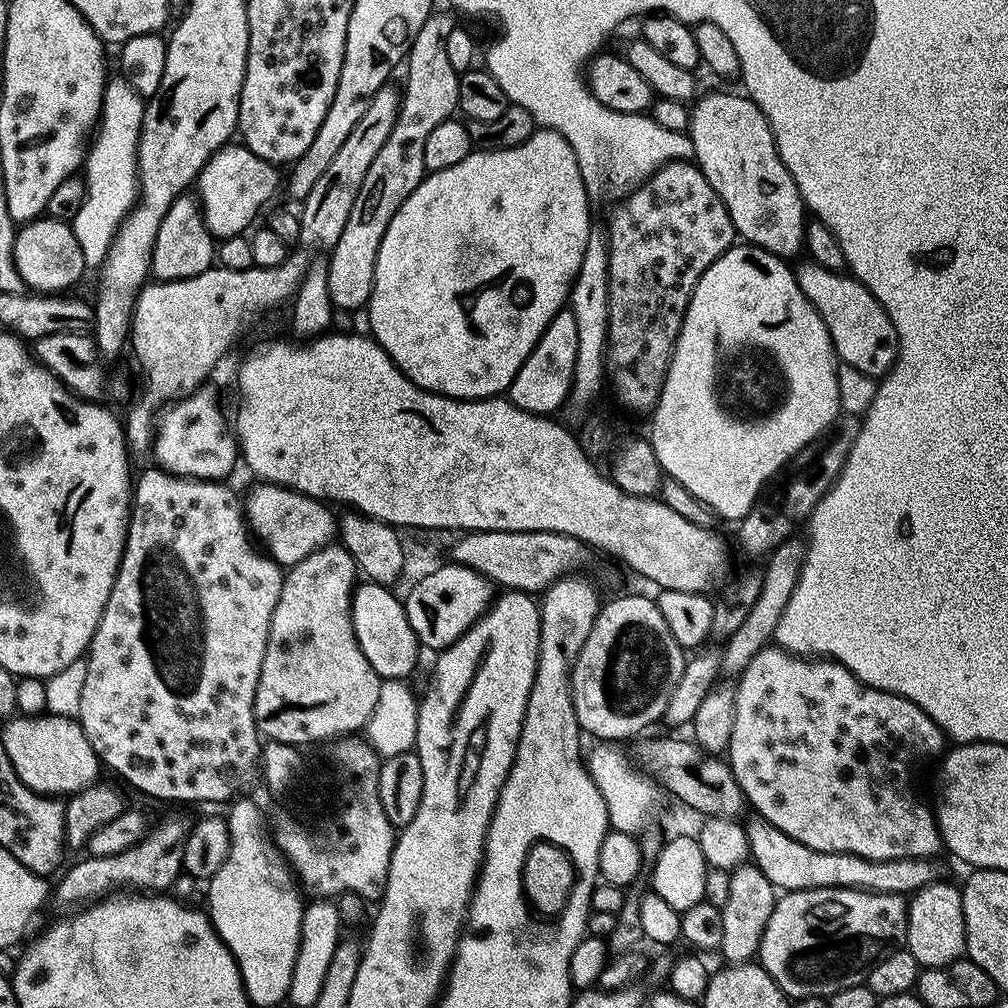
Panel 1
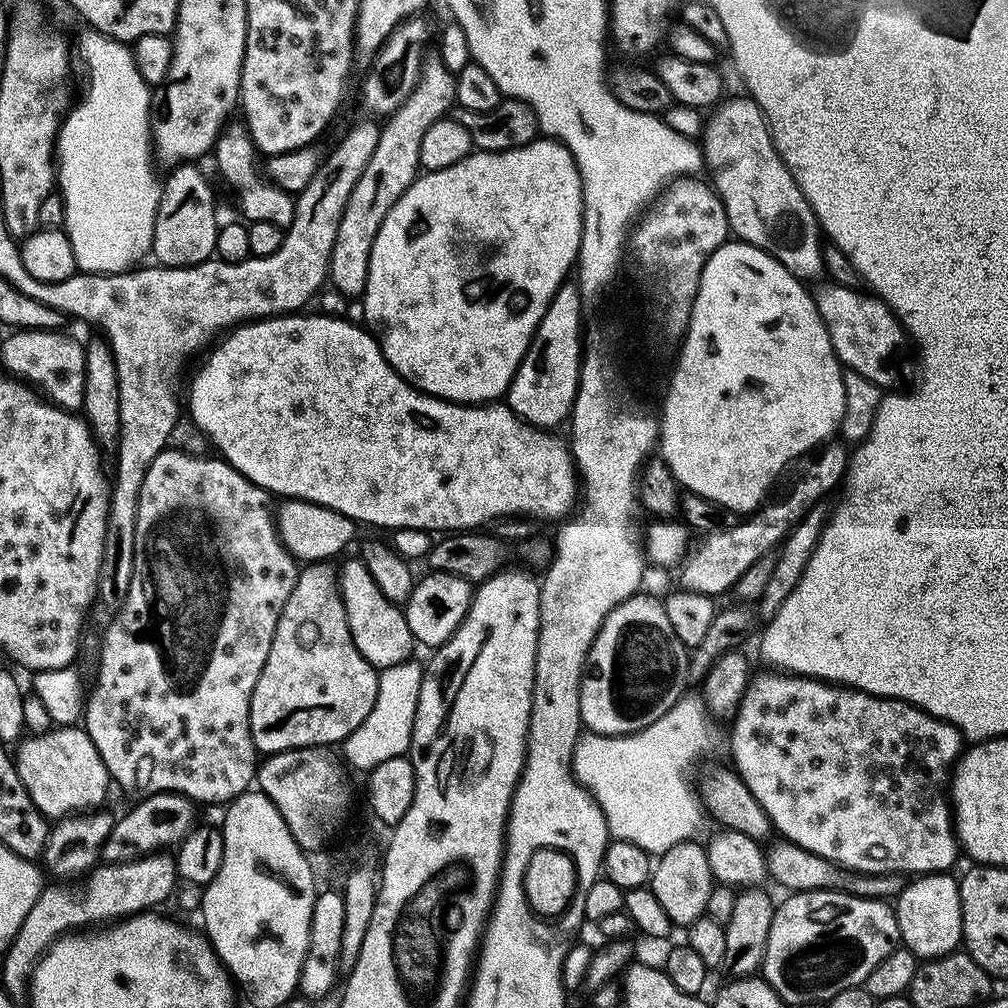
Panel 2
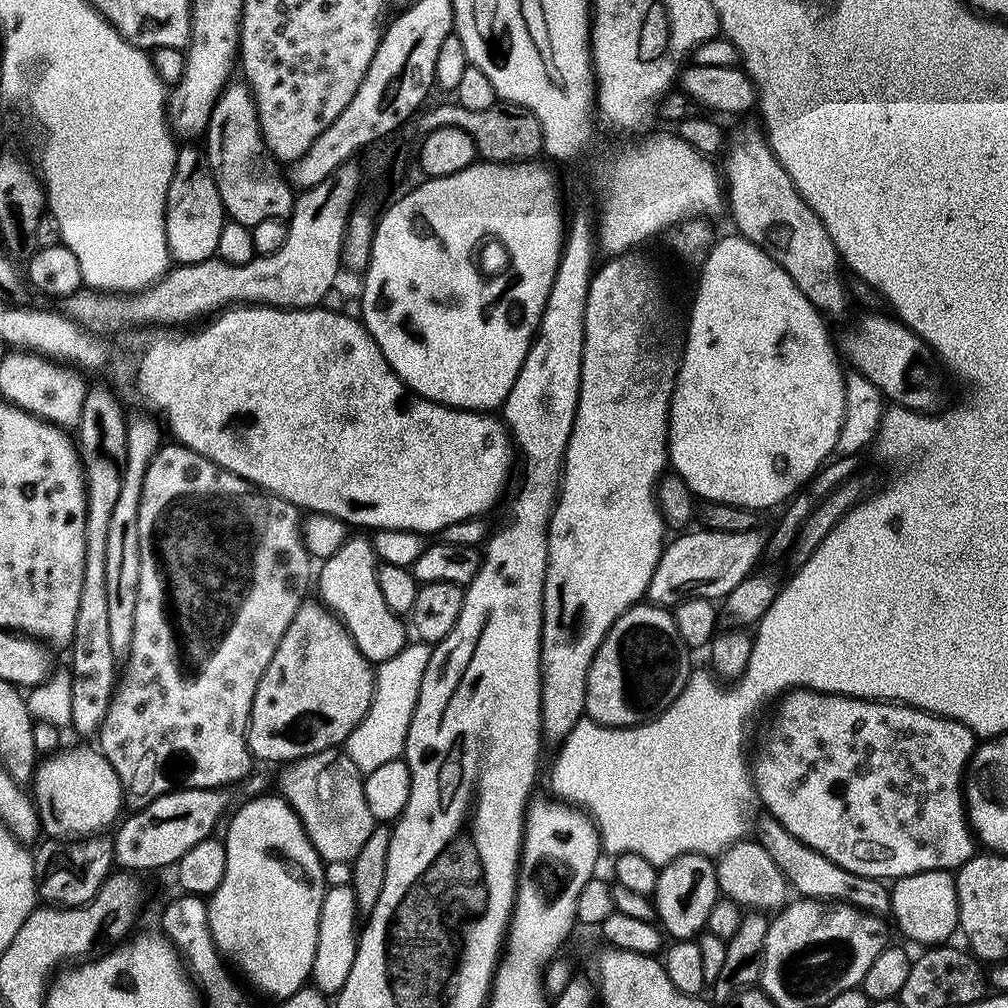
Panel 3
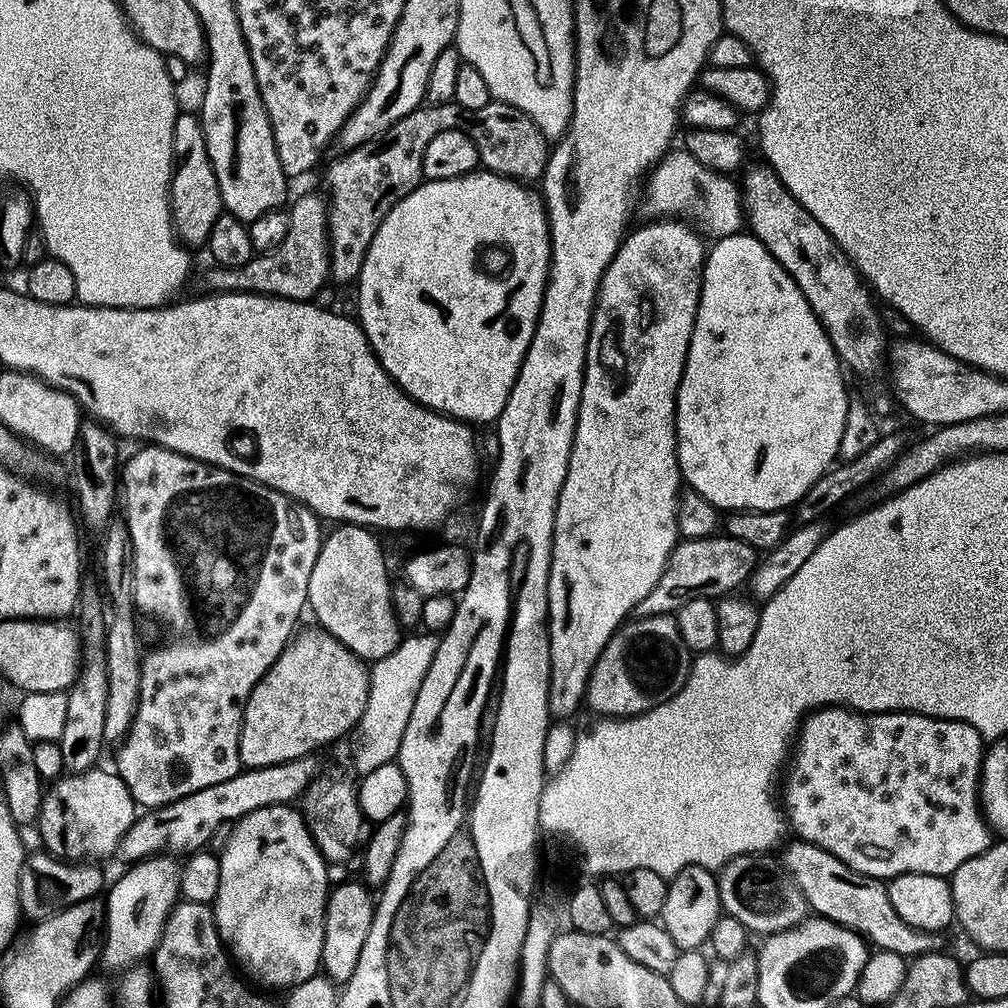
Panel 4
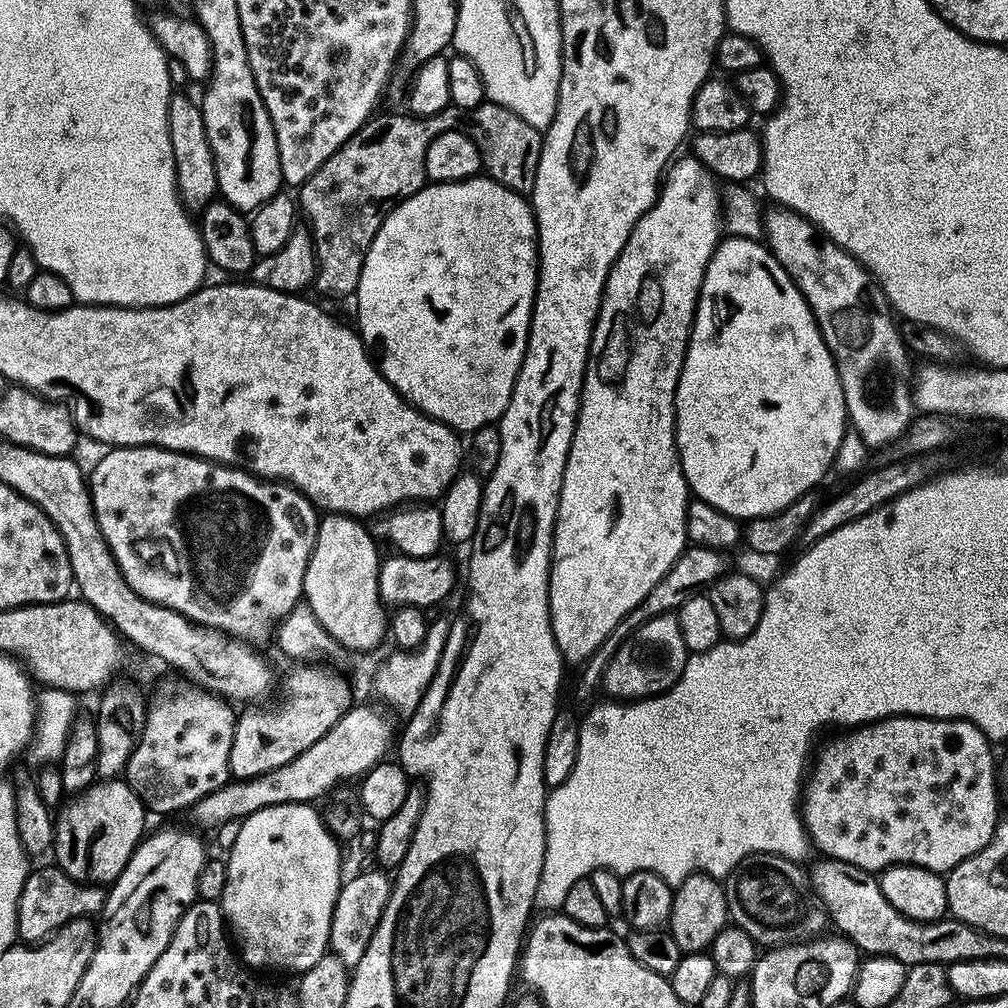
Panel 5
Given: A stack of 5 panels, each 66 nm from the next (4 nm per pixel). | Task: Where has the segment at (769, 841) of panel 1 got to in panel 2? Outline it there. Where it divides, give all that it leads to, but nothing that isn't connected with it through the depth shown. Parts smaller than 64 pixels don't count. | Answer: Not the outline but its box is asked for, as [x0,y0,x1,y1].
[765,840,905,899]

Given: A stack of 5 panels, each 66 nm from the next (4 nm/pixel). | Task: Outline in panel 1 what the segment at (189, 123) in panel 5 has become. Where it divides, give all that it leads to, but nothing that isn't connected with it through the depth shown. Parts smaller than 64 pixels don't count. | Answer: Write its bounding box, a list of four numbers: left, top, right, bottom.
[151,194,214,281]

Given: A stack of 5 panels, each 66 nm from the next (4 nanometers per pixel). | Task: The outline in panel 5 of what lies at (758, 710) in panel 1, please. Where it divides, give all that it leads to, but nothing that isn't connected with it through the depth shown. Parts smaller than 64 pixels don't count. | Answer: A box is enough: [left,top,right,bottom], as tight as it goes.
[802,716,998,874]

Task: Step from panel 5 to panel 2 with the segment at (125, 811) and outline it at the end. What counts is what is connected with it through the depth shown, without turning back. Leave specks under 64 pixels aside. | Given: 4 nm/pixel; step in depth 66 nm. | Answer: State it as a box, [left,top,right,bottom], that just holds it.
[14,726,110,821]

